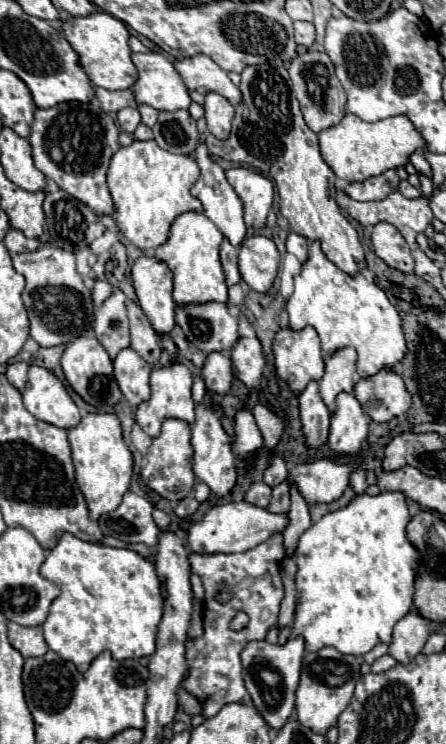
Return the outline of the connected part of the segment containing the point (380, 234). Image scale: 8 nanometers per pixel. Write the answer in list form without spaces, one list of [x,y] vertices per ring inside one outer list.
[[[377,223],[371,233],[371,243],[375,253],[393,269],[411,273],[413,271],[413,257],[409,245],[405,243],[403,235],[391,223]]]

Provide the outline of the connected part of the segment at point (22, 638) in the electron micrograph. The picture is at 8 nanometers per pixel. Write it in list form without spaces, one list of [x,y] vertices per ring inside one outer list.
[[[9,623],[9,641],[11,645],[27,659],[27,657],[41,657],[47,653],[47,643],[43,639],[41,627],[23,627],[17,623]]]

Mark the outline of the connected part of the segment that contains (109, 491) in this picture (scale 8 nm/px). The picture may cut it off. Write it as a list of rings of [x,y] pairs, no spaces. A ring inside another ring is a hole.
[[[87,413],[77,427],[69,429],[69,443],[73,451],[77,485],[87,501],[89,517],[97,521],[103,513],[117,509],[123,493],[129,491],[133,473],[133,455],[123,443],[121,423],[113,413]]]

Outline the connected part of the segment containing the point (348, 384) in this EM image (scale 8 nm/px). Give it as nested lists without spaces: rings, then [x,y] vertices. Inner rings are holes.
[[[351,347],[339,349],[325,359],[325,375],[319,381],[319,389],[329,411],[335,411],[337,393],[353,391],[355,359],[357,359],[357,353]]]

